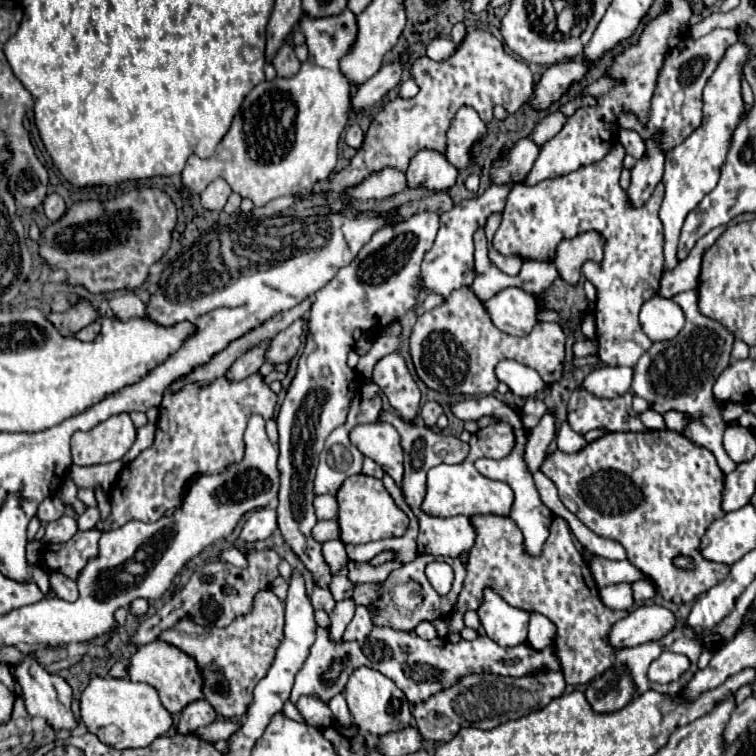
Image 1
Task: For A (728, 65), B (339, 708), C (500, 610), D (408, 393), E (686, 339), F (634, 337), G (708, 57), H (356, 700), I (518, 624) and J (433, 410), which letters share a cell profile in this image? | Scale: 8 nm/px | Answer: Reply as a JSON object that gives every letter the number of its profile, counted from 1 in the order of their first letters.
{"A":1,"B":2,"C":3,"D":4,"E":5,"F":6,"G":7,"H":8,"I":3,"J":9}

